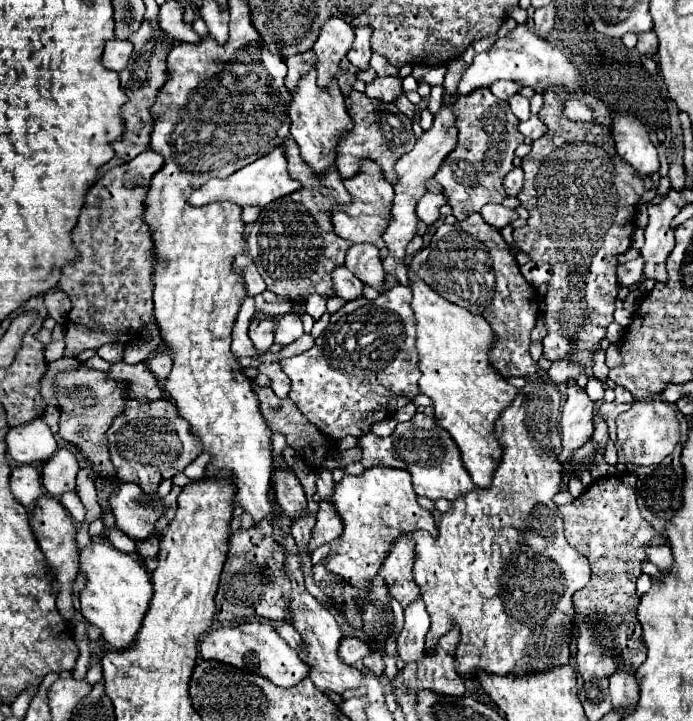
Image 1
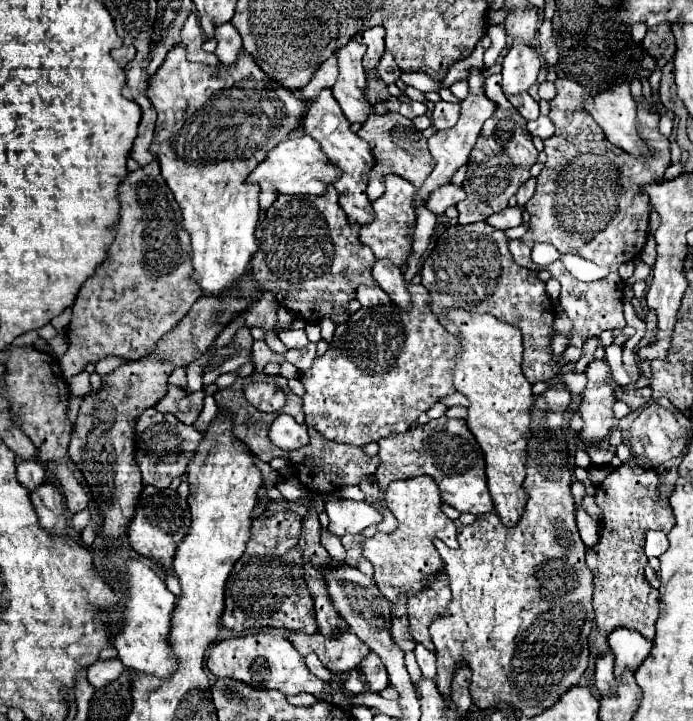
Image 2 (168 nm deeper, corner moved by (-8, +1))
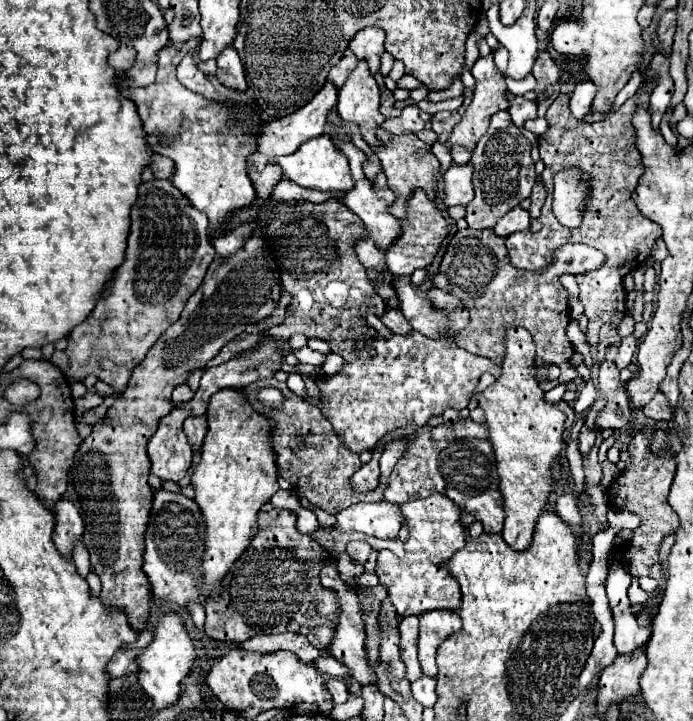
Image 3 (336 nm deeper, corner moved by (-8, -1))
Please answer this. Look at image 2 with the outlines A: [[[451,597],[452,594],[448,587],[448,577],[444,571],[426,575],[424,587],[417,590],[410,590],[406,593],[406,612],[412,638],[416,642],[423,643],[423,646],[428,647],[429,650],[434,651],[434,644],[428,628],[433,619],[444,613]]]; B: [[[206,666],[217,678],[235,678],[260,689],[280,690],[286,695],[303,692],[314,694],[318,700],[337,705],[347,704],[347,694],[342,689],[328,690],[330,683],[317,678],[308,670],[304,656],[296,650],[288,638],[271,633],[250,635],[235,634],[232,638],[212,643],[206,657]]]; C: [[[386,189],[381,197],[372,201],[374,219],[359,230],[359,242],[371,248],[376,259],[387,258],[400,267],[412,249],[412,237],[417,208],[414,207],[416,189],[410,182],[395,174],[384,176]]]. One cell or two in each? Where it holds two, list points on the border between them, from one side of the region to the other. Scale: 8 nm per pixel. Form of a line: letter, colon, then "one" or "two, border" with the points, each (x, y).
A: one
B: one
C: one

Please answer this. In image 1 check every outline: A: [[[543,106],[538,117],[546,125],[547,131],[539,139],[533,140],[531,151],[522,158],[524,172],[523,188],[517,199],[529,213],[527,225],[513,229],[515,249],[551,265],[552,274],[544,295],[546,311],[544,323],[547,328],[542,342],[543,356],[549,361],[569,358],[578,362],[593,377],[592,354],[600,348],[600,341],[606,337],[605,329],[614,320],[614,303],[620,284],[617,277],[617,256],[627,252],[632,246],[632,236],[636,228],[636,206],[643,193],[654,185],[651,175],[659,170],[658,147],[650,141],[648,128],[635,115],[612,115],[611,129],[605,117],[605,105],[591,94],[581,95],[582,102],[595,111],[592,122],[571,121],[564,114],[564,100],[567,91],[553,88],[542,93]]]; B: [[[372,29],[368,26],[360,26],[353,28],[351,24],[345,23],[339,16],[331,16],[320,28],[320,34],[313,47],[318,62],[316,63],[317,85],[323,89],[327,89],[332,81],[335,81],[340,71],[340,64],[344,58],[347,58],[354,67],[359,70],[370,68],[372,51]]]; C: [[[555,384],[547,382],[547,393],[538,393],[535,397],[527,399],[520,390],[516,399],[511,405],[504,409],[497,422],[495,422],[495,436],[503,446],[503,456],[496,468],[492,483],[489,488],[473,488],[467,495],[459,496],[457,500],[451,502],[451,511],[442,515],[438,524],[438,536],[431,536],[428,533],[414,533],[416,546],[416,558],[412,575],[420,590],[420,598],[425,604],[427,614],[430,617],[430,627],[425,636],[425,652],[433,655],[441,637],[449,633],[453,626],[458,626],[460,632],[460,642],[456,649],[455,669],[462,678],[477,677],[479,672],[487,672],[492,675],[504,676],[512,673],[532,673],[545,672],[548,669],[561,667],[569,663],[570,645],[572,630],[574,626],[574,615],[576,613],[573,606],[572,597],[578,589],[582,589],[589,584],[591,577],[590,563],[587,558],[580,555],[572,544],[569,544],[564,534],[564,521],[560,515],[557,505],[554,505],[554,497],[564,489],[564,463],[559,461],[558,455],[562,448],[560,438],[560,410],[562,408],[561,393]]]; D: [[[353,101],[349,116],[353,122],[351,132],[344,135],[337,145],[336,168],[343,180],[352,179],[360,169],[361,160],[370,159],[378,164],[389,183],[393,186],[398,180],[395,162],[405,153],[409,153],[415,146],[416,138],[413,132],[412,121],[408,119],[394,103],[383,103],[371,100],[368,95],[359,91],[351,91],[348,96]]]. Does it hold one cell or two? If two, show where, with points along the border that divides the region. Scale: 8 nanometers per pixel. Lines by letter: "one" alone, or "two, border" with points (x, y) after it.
A: two, border (610, 130), (609, 134), (615, 151), (639, 175), (643, 177), (646, 175), (650, 176)
B: two, border (354, 28), (352, 41), (346, 52), (346, 57)
C: one
D: one

